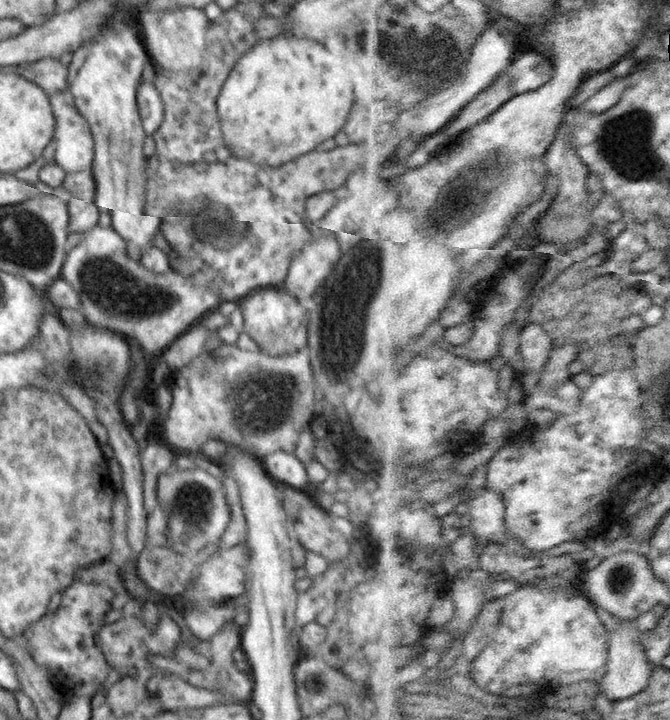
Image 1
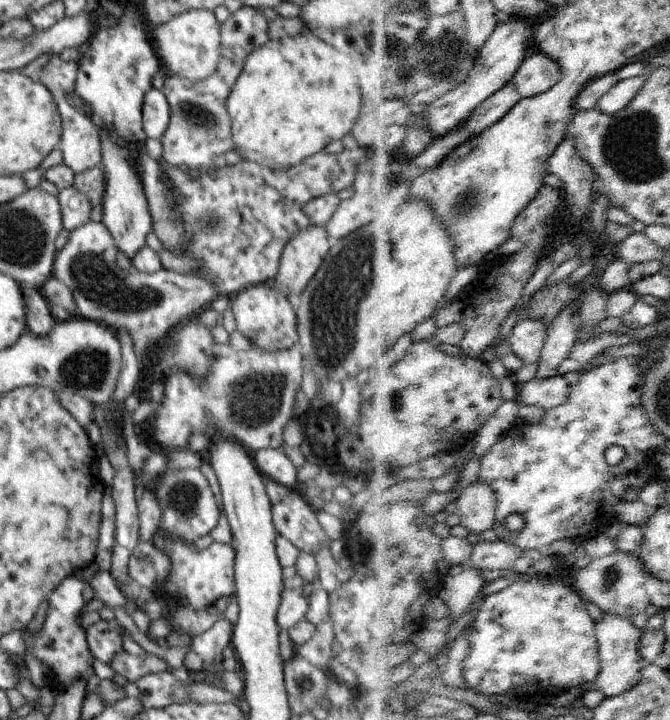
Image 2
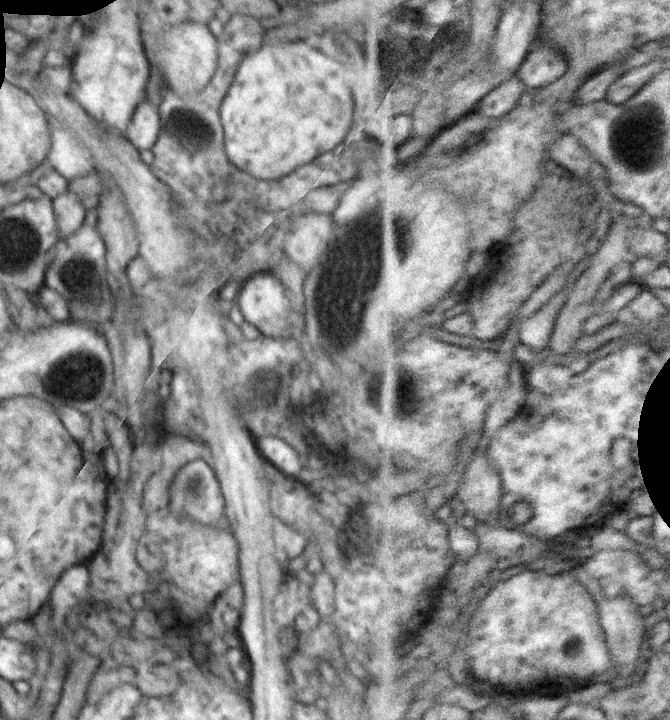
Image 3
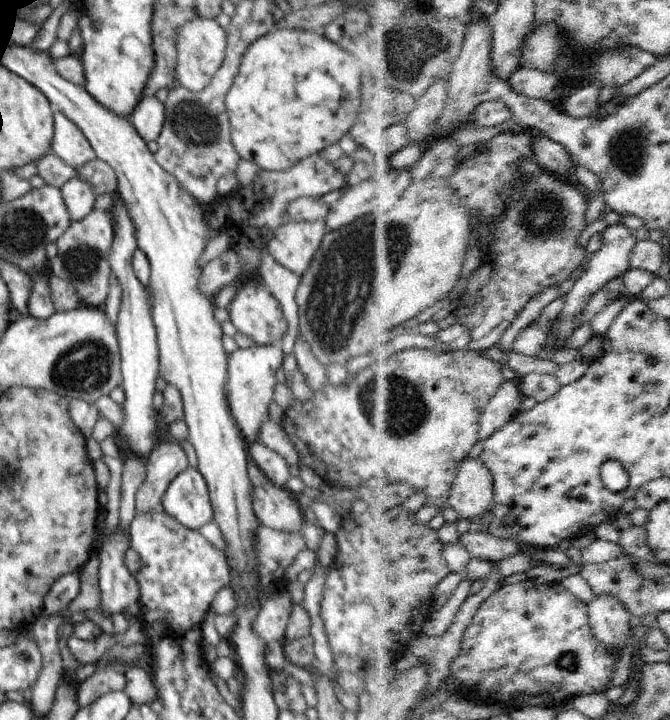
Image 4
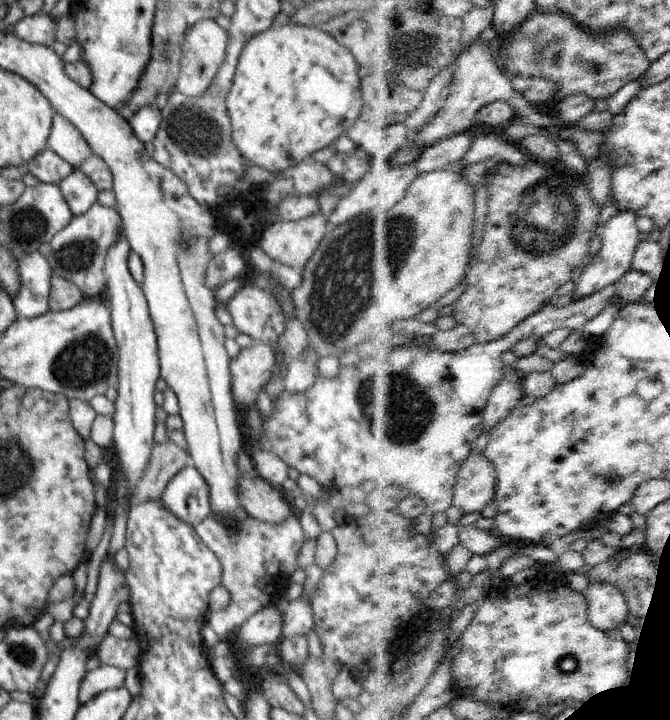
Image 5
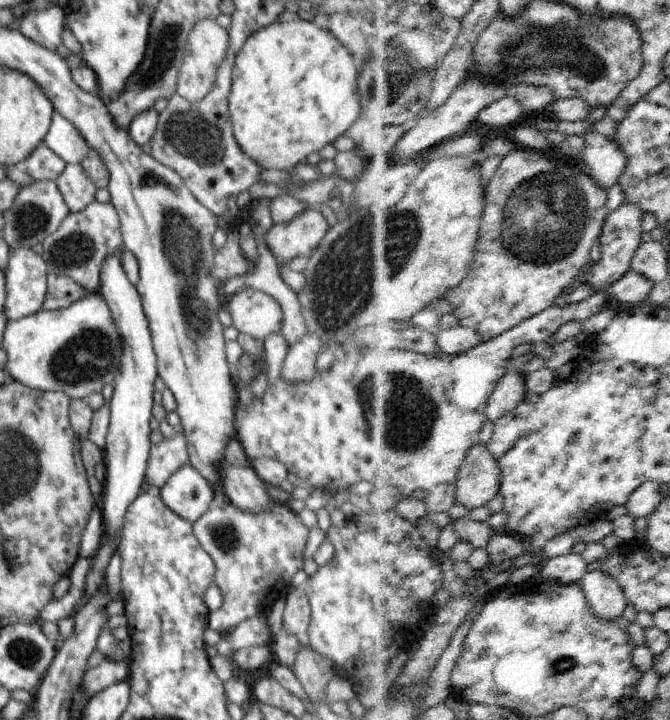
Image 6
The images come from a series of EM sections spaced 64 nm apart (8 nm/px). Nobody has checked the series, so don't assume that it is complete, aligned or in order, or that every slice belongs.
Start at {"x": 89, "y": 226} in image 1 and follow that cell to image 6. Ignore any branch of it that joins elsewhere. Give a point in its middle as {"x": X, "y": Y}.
{"x": 78, "y": 190}

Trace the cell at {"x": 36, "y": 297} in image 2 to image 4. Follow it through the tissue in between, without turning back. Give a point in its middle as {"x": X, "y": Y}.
{"x": 21, "y": 285}

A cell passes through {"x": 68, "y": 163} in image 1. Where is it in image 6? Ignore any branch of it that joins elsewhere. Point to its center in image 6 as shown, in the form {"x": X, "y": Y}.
{"x": 65, "y": 139}

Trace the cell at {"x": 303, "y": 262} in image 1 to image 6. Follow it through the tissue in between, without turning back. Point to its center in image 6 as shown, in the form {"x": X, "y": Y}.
{"x": 299, "y": 238}

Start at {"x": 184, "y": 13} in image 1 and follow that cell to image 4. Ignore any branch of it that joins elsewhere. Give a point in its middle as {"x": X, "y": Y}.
{"x": 201, "y": 45}

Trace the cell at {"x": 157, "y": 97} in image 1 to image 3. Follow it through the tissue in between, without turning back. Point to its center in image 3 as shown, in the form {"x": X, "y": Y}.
{"x": 144, "y": 133}

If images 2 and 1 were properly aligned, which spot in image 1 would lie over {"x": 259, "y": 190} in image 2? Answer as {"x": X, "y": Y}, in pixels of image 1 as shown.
{"x": 250, "y": 188}

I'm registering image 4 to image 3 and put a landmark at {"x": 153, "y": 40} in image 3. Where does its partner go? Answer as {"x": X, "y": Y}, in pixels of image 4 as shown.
{"x": 160, "y": 30}

